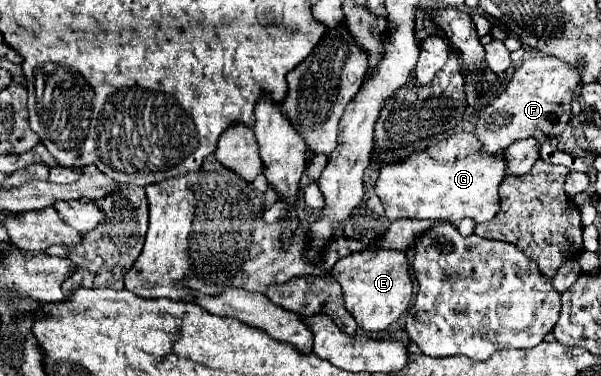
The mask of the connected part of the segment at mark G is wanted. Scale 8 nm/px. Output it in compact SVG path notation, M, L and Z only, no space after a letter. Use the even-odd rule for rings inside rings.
M462 133L448 141L440 141L430 151L430 161L406 159L402 163L386 165L376 181L376 195L380 197L386 217L396 219L430 219L460 223L470 217L474 223L490 221L500 209L498 187L506 175L506 159L502 153L484 151L482 143L472 133Z

